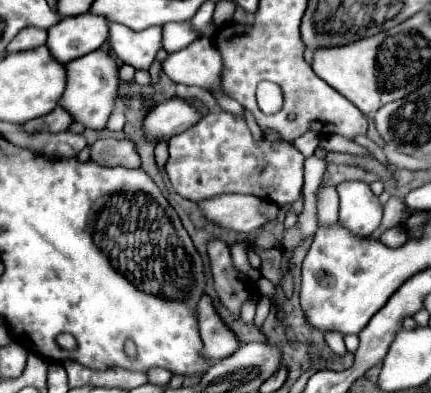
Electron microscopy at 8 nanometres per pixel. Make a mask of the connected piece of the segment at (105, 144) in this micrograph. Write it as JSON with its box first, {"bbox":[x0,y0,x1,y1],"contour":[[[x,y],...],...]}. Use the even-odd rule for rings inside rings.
{"bbox":[90,138,140,168],"contour":[[[102,138],[90,146],[90,160],[102,166],[126,166],[138,168],[140,156],[130,140],[120,138]]]}

